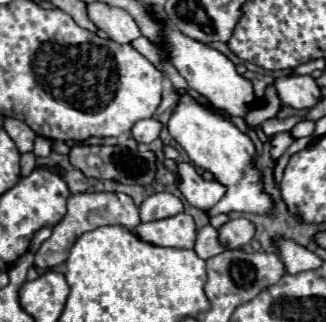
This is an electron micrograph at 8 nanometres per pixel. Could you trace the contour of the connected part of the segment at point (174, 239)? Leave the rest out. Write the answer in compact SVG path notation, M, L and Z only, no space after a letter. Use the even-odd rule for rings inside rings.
M179 213L175 217L167 217L161 221L149 221L139 223L133 233L147 243L159 245L159 247L179 247L179 249L191 249L195 243L195 223L191 215Z

